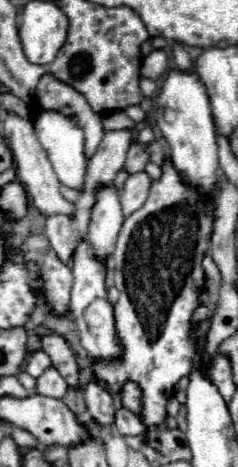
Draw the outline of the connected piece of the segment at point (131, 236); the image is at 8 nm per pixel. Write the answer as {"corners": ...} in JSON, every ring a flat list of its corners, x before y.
{"corners":[[166,161,162,165,160,181,152,181,146,203,124,219,122,231,116,241,114,285,120,291,120,299,114,305,114,317,116,331,124,343,124,355,110,363,94,363,94,375,96,380,108,383,114,391,120,391,126,379,136,381,144,393,140,419,148,427,162,427,166,417,166,401,172,395,172,387,192,369,192,345,188,345,188,325,192,325,190,317,192,309,196,309,196,289,204,285,206,277,202,269,202,257,212,231,212,209,214,203,204,203,194,189,180,181,180,175,172,167,172,163]]}

